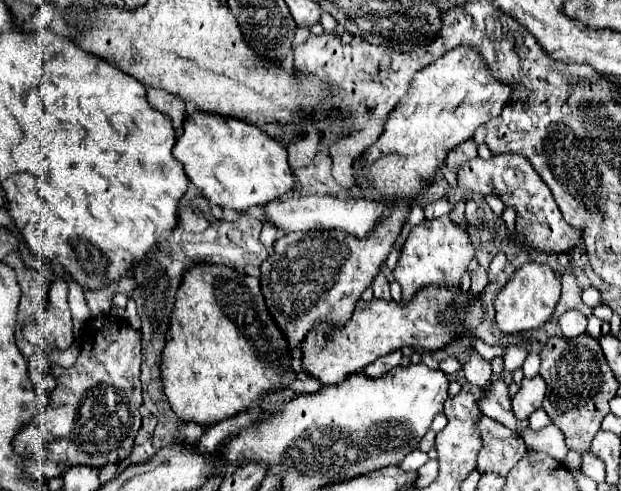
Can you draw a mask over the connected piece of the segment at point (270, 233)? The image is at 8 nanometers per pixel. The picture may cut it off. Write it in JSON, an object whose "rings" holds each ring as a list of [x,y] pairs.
{"rings":[[[265,224],[261,230],[260,241],[265,246],[269,254],[274,253],[274,242],[277,240],[276,229],[269,225]]]}

